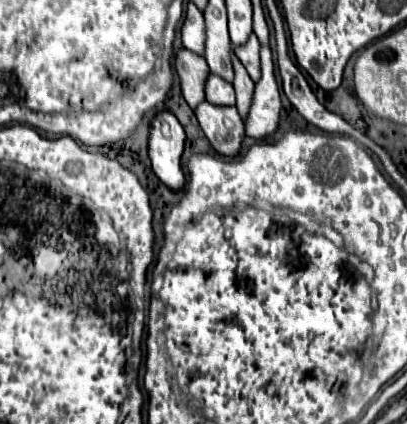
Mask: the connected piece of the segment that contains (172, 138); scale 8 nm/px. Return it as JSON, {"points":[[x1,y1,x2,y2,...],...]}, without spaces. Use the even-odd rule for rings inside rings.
{"points":[[169,111,159,113,151,125,149,157,153,163,155,175,171,191,181,191,185,187,185,173,181,167,183,149,185,149,185,131,181,123],[159,119,163,123,159,123],[163,125,167,125,167,129]]}

